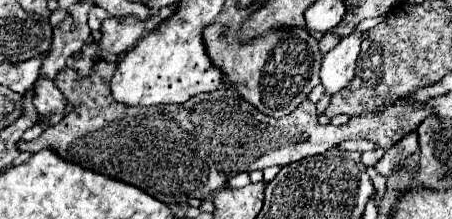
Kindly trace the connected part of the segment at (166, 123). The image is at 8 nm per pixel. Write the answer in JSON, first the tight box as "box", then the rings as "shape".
{"box":[19,61,431,203],"shape":[[[101,61],[95,65],[95,73],[81,79],[71,67],[65,67],[55,85],[73,105],[73,111],[63,117],[61,123],[51,125],[35,141],[19,141],[19,151],[37,153],[41,149],[55,151],[61,159],[103,173],[111,179],[125,181],[139,187],[147,195],[161,203],[185,203],[187,199],[205,199],[211,191],[227,185],[237,173],[251,173],[265,167],[285,167],[325,153],[349,139],[367,139],[375,147],[389,149],[399,143],[407,133],[417,131],[423,119],[431,115],[427,105],[413,105],[413,97],[397,101],[383,113],[369,113],[349,119],[347,125],[321,125],[317,121],[315,103],[309,99],[295,109],[295,113],[283,119],[263,117],[251,107],[241,111],[241,97],[235,89],[221,87],[215,93],[201,93],[181,105],[157,105],[157,107],[127,107],[111,101],[111,77],[115,63]]]}

